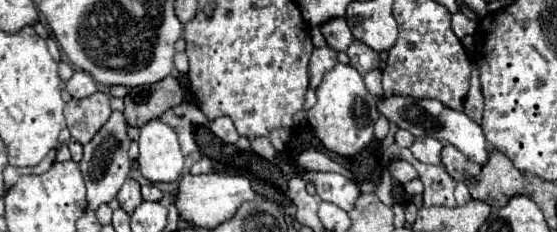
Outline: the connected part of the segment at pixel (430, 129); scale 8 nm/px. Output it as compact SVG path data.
M385 96L377 102L377 108L389 122L397 124L399 128L409 130L417 138L433 136L437 140L445 140L445 142L453 144L475 164L485 164L489 158L489 146L485 140L483 126L479 122L475 122L473 118L469 118L465 112L451 110L437 100L413 100L411 96Z

